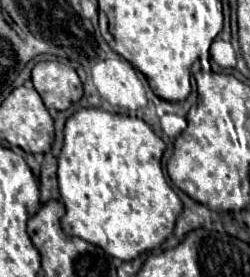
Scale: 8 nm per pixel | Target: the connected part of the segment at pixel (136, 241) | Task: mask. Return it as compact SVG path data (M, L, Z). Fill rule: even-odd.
M84 107L70 115L64 125L64 147L58 157L58 189L66 205L66 215L60 221L64 233L98 245L104 253L122 261L160 247L172 233L176 217L182 211L180 197L166 183L162 173L160 159L164 147L164 141L138 117L116 115L94 107Z

